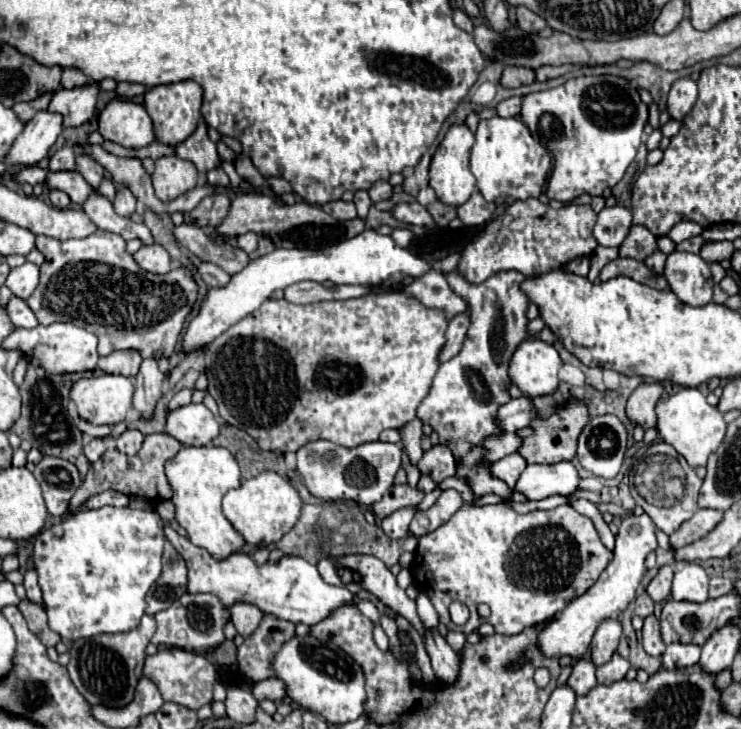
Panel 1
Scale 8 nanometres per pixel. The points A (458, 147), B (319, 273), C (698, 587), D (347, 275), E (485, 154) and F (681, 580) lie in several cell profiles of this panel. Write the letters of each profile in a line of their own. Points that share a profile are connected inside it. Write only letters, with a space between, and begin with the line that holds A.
A
B D
C F
E

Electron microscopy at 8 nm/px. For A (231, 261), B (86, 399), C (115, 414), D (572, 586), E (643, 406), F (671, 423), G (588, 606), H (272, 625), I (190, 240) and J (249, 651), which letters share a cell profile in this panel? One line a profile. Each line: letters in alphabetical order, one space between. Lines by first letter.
A I
B C
D
E
F
G
H J

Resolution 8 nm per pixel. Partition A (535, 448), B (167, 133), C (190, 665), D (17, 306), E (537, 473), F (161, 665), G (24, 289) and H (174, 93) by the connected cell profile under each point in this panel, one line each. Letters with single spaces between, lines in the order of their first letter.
A
B H
C F
D
E
G

